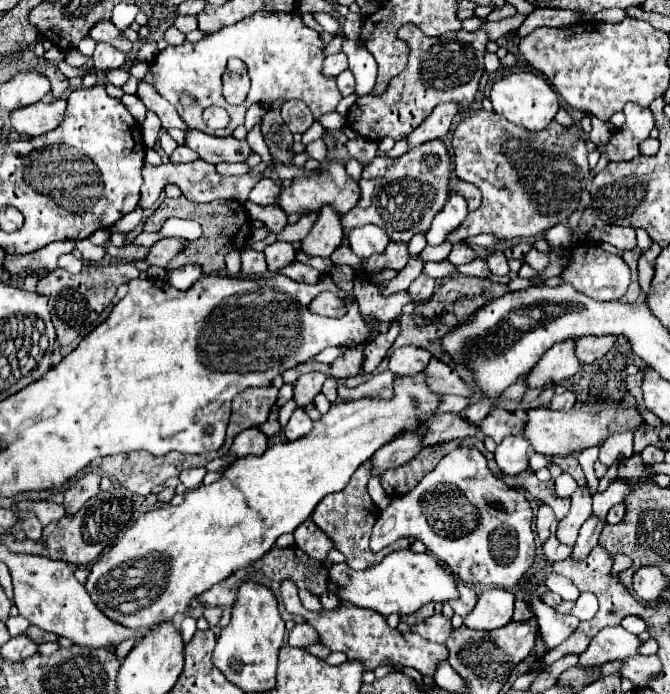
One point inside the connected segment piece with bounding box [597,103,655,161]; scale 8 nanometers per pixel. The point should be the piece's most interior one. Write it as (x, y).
(624, 144)

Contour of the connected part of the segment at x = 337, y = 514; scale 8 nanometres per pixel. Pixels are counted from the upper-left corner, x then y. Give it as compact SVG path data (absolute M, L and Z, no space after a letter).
M365 461L357 471L355 477L351 477L351 481L347 483L347 487L343 489L343 493L331 493L331 497L323 497L323 501L319 501L319 505L315 507L315 513L311 515L311 519L315 521L315 525L327 533L327 537L333 541L335 549L339 549L345 557L347 557L347 565L351 569L367 569L373 563L379 563L385 555L393 553L393 551L401 551L407 549L410 542L408 538L401 538L395 541L393 545L381 549L379 553L373 553L369 549L369 537L371 537L371 529L379 517L379 509L377 505L371 501L369 493L367 493L367 481L371 477L371 461Z

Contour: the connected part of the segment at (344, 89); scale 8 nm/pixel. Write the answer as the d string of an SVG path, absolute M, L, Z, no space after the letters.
M345 69L345 71L337 77L337 87L339 87L339 91L341 91L343 97L347 97L347 95L353 93L353 89L355 89L355 77L353 77L351 69Z

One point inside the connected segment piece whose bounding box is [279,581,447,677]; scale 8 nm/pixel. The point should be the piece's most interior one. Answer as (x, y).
(362, 634)

